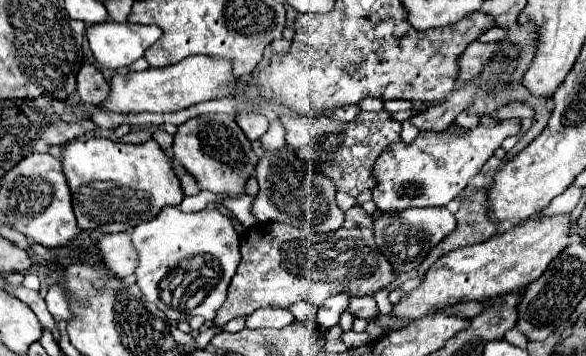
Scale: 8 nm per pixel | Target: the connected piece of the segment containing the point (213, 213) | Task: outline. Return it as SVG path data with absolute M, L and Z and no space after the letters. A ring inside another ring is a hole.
M166 206L154 220L142 222L132 232L132 244L138 254L138 266L134 270L136 284L140 286L144 298L156 304L160 310L168 310L160 300L160 282L170 270L178 268L180 262L188 258L202 258L206 262L204 268L194 272L194 298L174 298L170 312L176 312L176 320L182 316L204 316L206 320L214 320L218 308L226 300L226 290L236 274L240 262L240 238L228 216L222 216L218 210L200 210L186 214L178 206Z

